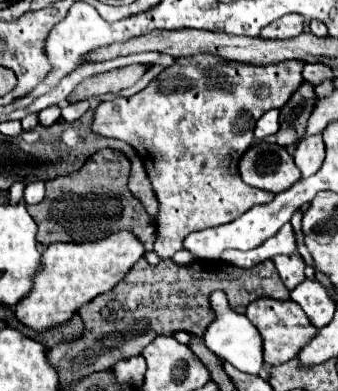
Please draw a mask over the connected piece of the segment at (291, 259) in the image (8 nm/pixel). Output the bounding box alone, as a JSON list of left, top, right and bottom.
[273,255,305,291]

